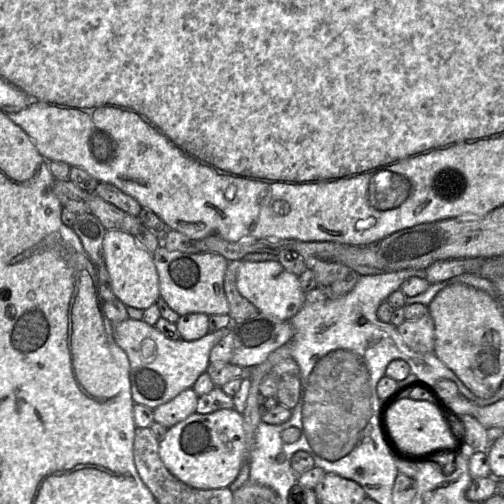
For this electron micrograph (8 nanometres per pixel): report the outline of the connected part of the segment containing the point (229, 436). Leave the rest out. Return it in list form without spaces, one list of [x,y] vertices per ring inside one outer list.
[[[234,408],[232,409],[220,409],[211,413],[201,414],[198,412],[194,412],[190,414],[184,420],[178,422],[172,427],[167,429],[165,437],[159,442],[159,456],[163,461],[164,465],[167,469],[179,480],[184,482],[185,484],[198,488],[198,489],[212,489],[212,488],[222,488],[229,487],[230,484],[237,478],[241,467],[244,462],[248,461],[248,444],[247,444],[247,434],[244,429],[244,418],[241,413],[236,411]]]

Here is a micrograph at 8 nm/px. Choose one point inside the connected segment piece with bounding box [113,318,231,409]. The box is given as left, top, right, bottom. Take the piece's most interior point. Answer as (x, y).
(160, 368)

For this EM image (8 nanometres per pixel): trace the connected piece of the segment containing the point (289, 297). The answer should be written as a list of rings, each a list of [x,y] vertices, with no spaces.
[[[242,259],[237,273],[238,291],[259,311],[282,321],[289,321],[305,304],[306,293],[297,275],[287,271],[279,261],[248,261]]]

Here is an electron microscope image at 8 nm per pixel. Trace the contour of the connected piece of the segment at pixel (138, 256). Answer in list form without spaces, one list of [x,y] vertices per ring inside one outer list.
[[[107,230],[102,250],[103,263],[109,274],[113,293],[125,306],[145,310],[157,303],[160,297],[159,277],[153,255],[132,234],[121,230]]]

